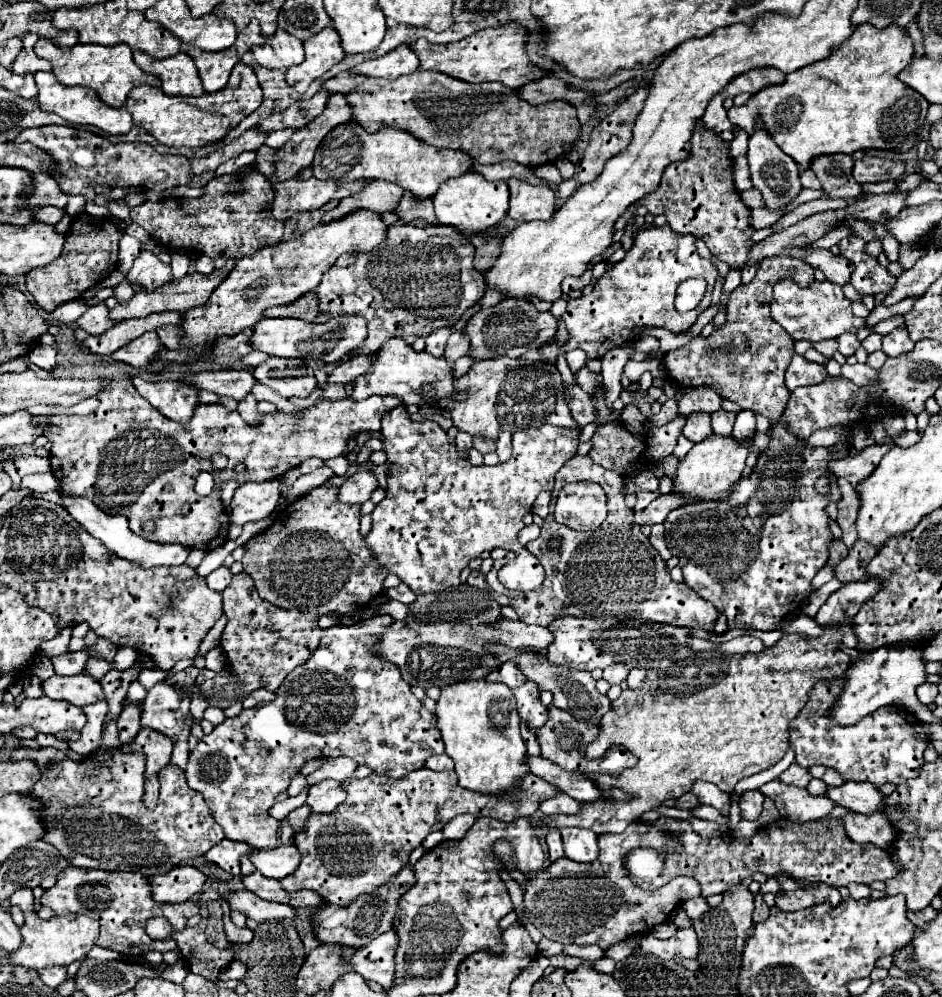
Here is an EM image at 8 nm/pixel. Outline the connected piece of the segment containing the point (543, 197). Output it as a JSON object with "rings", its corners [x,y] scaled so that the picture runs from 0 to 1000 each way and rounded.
{"rings":[[[538,181],[542,203],[538,217],[549,223],[585,221],[589,217],[589,195],[583,187],[564,187],[555,181]]]}

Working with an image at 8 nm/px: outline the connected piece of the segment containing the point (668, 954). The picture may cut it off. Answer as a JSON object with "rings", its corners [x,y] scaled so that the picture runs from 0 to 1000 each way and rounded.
{"rings":[[[721,931],[717,935],[714,941],[710,943],[697,943],[691,937],[683,939],[678,945],[683,955],[689,955],[697,961],[740,961],[742,955],[742,945],[740,945],[740,937],[736,931]]]}

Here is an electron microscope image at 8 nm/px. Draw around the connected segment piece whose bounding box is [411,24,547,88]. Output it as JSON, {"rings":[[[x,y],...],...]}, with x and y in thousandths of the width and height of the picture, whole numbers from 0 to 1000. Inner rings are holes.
{"rings":[[[534,24],[534,28],[515,28],[513,32],[506,32],[504,36],[498,36],[487,42],[479,42],[475,46],[458,44],[453,40],[443,40],[436,44],[436,50],[443,54],[443,58],[447,62],[445,70],[470,72],[481,78],[504,82],[504,84],[528,80],[540,88],[551,88],[559,82],[574,80],[576,76],[581,76],[579,70],[559,62],[559,52],[557,52],[559,36],[562,34],[555,26]],[[555,70],[557,70],[557,74],[555,74]]]}

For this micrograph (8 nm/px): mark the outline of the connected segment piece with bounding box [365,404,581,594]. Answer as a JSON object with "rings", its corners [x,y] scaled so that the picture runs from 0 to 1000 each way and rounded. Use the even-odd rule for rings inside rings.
{"rings":[[[430,405],[409,413],[404,425],[404,443],[411,455],[413,477],[411,477],[411,493],[409,499],[394,514],[396,530],[387,538],[390,550],[394,550],[398,562],[409,568],[415,576],[421,576],[428,586],[432,586],[441,596],[458,596],[470,594],[477,588],[487,588],[487,574],[513,554],[530,548],[536,552],[549,554],[549,560],[530,572],[530,584],[536,590],[547,594],[564,594],[576,586],[576,568],[557,548],[549,544],[549,534],[557,528],[555,518],[564,514],[564,508],[572,493],[587,491],[589,473],[610,457],[615,447],[615,429],[593,429],[585,425],[576,425],[574,429],[559,429],[545,435],[545,455],[538,463],[525,467],[502,467],[496,459],[492,459],[481,441],[477,441],[475,433],[460,421],[441,423],[432,413]]]}

